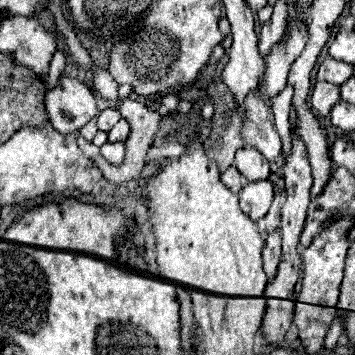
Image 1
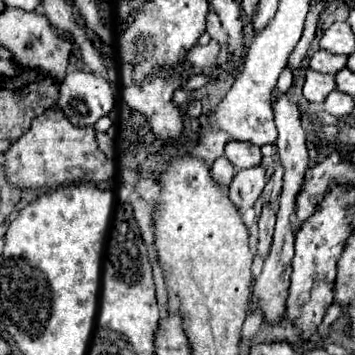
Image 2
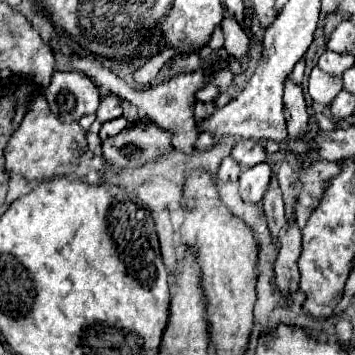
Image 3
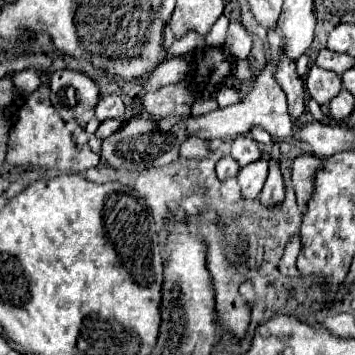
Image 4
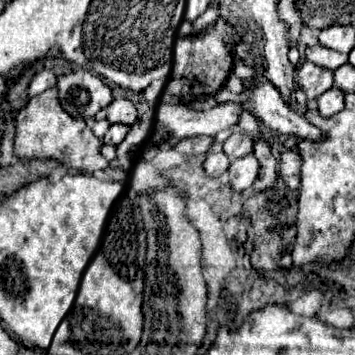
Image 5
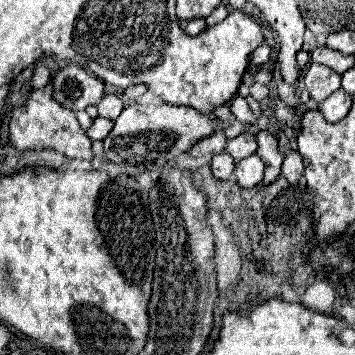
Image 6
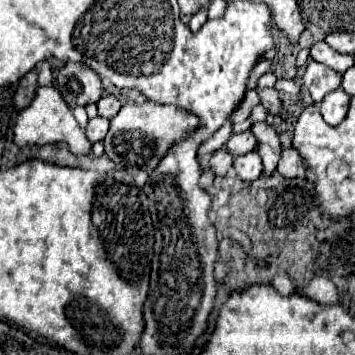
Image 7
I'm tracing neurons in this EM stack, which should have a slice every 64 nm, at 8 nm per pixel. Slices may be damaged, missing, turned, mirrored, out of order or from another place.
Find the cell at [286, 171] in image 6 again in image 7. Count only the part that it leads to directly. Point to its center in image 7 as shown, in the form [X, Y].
[291, 166]

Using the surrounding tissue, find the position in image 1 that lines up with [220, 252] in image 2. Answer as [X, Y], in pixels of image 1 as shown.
[229, 262]

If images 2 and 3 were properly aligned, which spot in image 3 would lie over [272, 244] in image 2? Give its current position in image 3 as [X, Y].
[281, 245]

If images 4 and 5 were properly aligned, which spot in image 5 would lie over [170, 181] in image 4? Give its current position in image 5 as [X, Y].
[157, 176]

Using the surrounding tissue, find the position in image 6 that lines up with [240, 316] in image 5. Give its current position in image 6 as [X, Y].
[247, 319]

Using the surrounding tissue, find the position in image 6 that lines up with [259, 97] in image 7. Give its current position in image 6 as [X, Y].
[259, 97]

